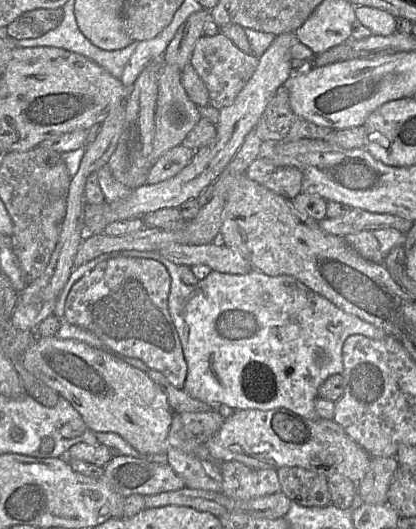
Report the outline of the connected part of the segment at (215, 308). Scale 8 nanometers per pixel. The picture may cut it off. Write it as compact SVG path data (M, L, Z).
M124 250L124 251L114 251L114 252L110 252L110 253L104 253L104 254L101 254L101 255L99 255L99 256L97 256L97 257L95 257L95 258L93 258L93 259L91 259L91 260L89 260L89 261L87 261L87 262L85 262L85 263L83 263L83 264L81 264L81 265L80 265L80 266L77 266L77 267L75 267L75 268L73 268L73 270L72 270L72 271L71 271L71 273L70 273L70 276L69 276L69 278L68 278L68 280L67 280L67 282L66 282L66 284L65 284L65 286L64 286L64 287L63 287L63 289L62 289L62 291L61 291L61 293L60 293L60 295L59 295L59 297L58 297L58 298L57 298L57 302L56 302L56 305L55 305L55 309L54 309L54 312L53 312L53 314L54 314L54 315L55 315L55 316L56 316L56 317L57 317L57 318L58 318L58 319L59 319L59 321L60 321L60 329L59 329L59 331L58 331L58 332L57 332L57 334L56 334L56 336L57 336L57 337L58 337L58 338L60 338L60 339L74 339L74 340L78 340L78 341L81 341L81 342L84 342L84 343L86 343L86 344L88 344L88 345L90 345L90 346L92 346L92 347L94 347L94 348L96 348L96 349L99 349L99 350L102 350L102 351L104 351L104 352L106 352L106 353L109 353L109 354L111 354L111 351L112 351L112 352L114 352L114 353L115 353L115 354L116 354L116 355L117 355L117 352L115 352L115 351L113 351L113 350L111 350L111 349L110 349L110 348L109 348L109 347L108 347L108 346L106 346L106 345L105 345L105 344L104 344L104 343L103 343L103 342L102 342L102 341L101 341L101 340L100 340L100 339L99 339L99 338L98 338L98 337L97 337L97 336L95 336L95 335L94 335L94 334L93 334L93 333L91 333L91 332L89 332L89 331L87 331L87 330L84 330L84 329L82 329L82 328L80 328L80 327L77 327L77 326L75 326L75 325L72 325L72 324L70 324L70 323L69 323L69 322L68 322L68 321L67 321L67 320L66 320L66 318L65 318L65 316L64 316L64 312L65 312L65 301L66 301L66 298L67 298L67 296L68 296L68 294L69 294L69 292L70 292L70 290L71 290L71 288L72 288L72 286L73 286L73 285L74 285L74 284L75 284L75 283L76 283L76 282L77 282L77 281L78 281L78 280L79 280L79 279L80 279L80 278L82 278L82 277L83 277L83 276L84 276L84 275L85 275L85 274L87 274L87 273L88 273L88 272L90 272L90 271L91 271L91 270L92 270L92 269L93 269L93 268L94 268L94 267L95 267L95 266L96 266L96 265L98 265L98 264L99 264L99 263L101 263L101 262L103 262L103 261L106 261L106 260L108 260L108 259L111 259L111 258L115 258L115 257L140 257L140 258L148 258L148 259L154 259L154 260L156 260L156 261L158 261L158 262L160 262L160 263L161 263L161 264L163 264L163 265L164 265L164 266L165 266L165 267L166 267L166 269L167 269L167 271L168 271L168 273L169 273L169 275L170 275L170 278L171 278L171 284L170 284L170 292L169 292L169 296L168 296L168 310L169 310L169 313L170 313L170 316L171 316L171 319L172 319L172 321L173 321L173 323L174 323L174 326L175 326L175 328L176 328L176 330L177 330L177 333L178 333L178 335L179 335L179 339L180 339L180 342L181 342L181 345L182 345L182 349L183 349L183 354L184 354L184 357L185 357L185 360L186 360L186 362L187 362L187 377L186 377L186 380L185 380L185 386L184 386L184 389L183 389L183 390L185 390L185 392L187 392L187 393L188 393L188 394L189 394L189 395L190 395L190 396L191 396L191 397L192 397L192 398L195 398L195 399L199 399L199 400L201 400L201 401L203 401L203 402L205 402L205 403L207 403L207 404L209 404L209 405L215 405L215 406L218 406L218 405L221 405L221 404L225 404L225 405L227 405L227 406L229 406L229 407L231 407L231 408L233 408L233 409L235 409L235 410L244 410L244 409L260 409L260 410L264 410L264 411L267 411L267 410L272 410L272 409L277 409L277 408L285 408L285 409L288 409L288 410L290 410L290 411L292 411L292 412L294 412L294 413L296 413L296 414L298 414L298 415L300 415L300 416L302 416L302 417L304 417L304 418L307 418L307 419L310 419L310 420L317 420L317 419L319 419L319 418L320 418L320 417L319 417L319 415L318 415L318 413L317 413L317 412L316 412L316 409L315 409L315 400L316 400L316 399L317 399L317 397L318 397L318 389L319 389L319 387L320 387L320 386L321 386L321 384L322 384L322 383L323 383L323 382L324 382L324 381L325 381L325 380L326 380L326 379L327 379L327 378L328 378L328 377L329 377L329 376L331 376L331 375L334 375L334 374L339 374L339 373L340 373L340 374L341 374L341 373L342 373L342 372L343 372L343 362L342 362L342 347L343 347L343 343L344 343L344 341L345 341L345 340L346 340L346 339L347 339L347 338L348 338L348 337L349 337L349 336L351 336L351 335L356 335L356 334L359 334L359 335L363 335L363 336L365 336L365 337L368 337L368 338L370 338L370 339L373 339L373 340L380 340L380 339L382 339L382 338L384 338L384 337L385 337L385 336L386 336L386 334L385 334L385 332L384 332L384 331L383 331L383 330L381 330L381 329L379 329L379 328L377 328L377 327L375 327L375 326L374 326L374 325L372 325L372 324L370 324L370 323L368 323L368 322L366 322L366 321L364 321L364 320L362 320L362 319L360 319L360 318L358 318L358 317L356 317L356 316L354 316L354 315L351 315L351 314L348 314L348 313L346 313L346 312L344 312L344 311L343 311L343 310L341 310L341 309L339 309L339 308L338 308L338 307L336 307L336 306L335 306L335 305L334 305L334 304L333 304L333 303L332 303L332 302L330 302L330 301L329 301L329 300L328 300L328 299L326 299L326 298L325 298L325 297L323 297L323 296L321 296L321 295L319 295L319 294L317 294L317 293L316 293L316 292L314 292L314 291L312 291L312 290L311 290L311 289L310 289L310 288L309 288L309 287L307 287L307 286L306 286L306 285L305 285L305 284L303 284L303 283L302 283L302 282L300 282L300 281L299 281L299 280L297 280L297 279L296 279L296 278L294 278L294 277L292 277L292 276L289 276L289 275L278 275L278 276L269 276L269 275L267 275L267 274L264 274L264 273L262 273L262 272L260 272L260 271L258 271L258 270L256 270L256 269L252 269L252 270L251 270L251 271L250 271L250 272L248 272L248 273L246 273L246 274L242 274L242 275L238 275L238 274L228 274L228 273L221 273L221 272L217 272L217 271L213 271L213 270L212 270L212 271L211 271L211 273L210 273L210 274L209 274L209 275L208 275L208 276L207 276L207 277L206 277L206 278L204 278L204 279L203 279L203 280L199 280L199 281L198 281L198 282L197 282L197 283L196 283L196 284L195 284L195 285L186 285L186 284L185 284L185 283L183 283L183 282L182 282L182 280L181 280L181 277L180 277L180 275L179 275L179 266L178 266L178 265L177 265L177 264L175 264L175 263L173 263L173 262L171 262L171 261L169 261L169 260L168 260L168 259L166 259L166 258L164 258L164 257L163 257L163 256L161 256L161 255L160 255L160 254L159 254L159 253L158 253L158 251L139 251L139 250Z

